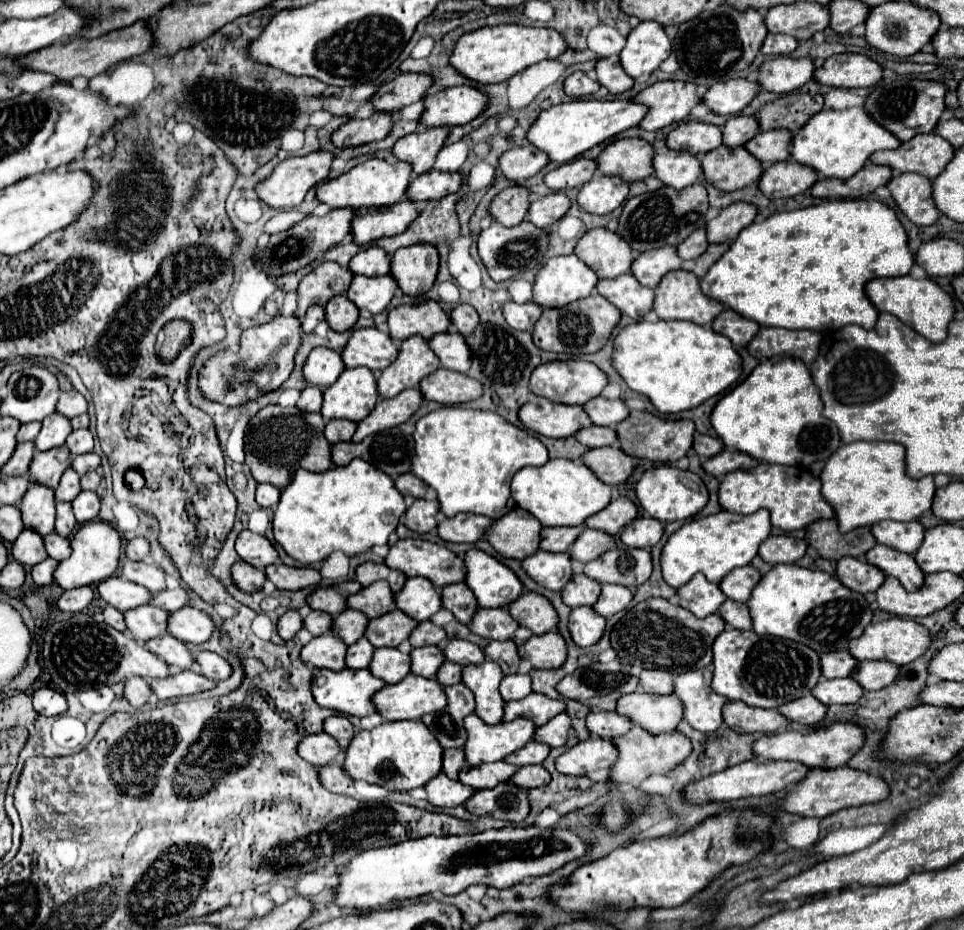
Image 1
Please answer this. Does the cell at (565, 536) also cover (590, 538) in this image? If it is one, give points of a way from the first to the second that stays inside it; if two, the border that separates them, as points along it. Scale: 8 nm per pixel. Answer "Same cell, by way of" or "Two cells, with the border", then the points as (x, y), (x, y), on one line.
Two cells, with the border (570, 552), (570, 548), (572, 548), (573, 543), (575, 543), (577, 537), (579, 537), (579, 535), (581, 535), (581, 533), (586, 528)

